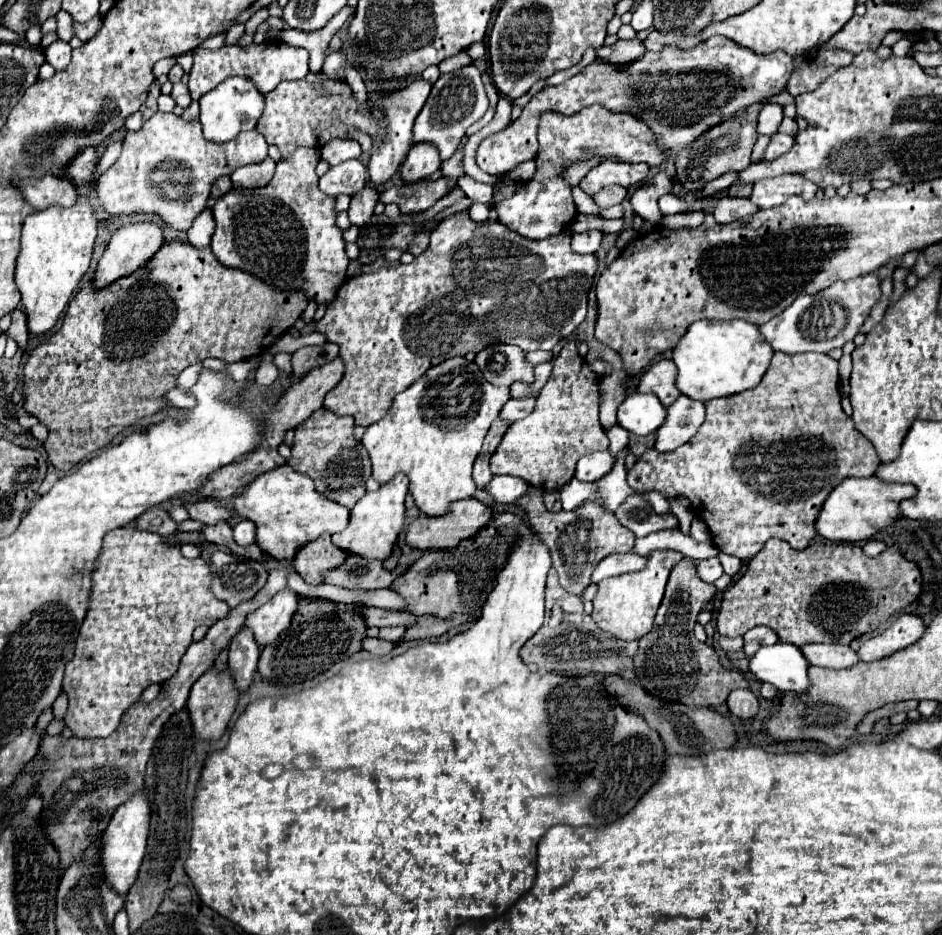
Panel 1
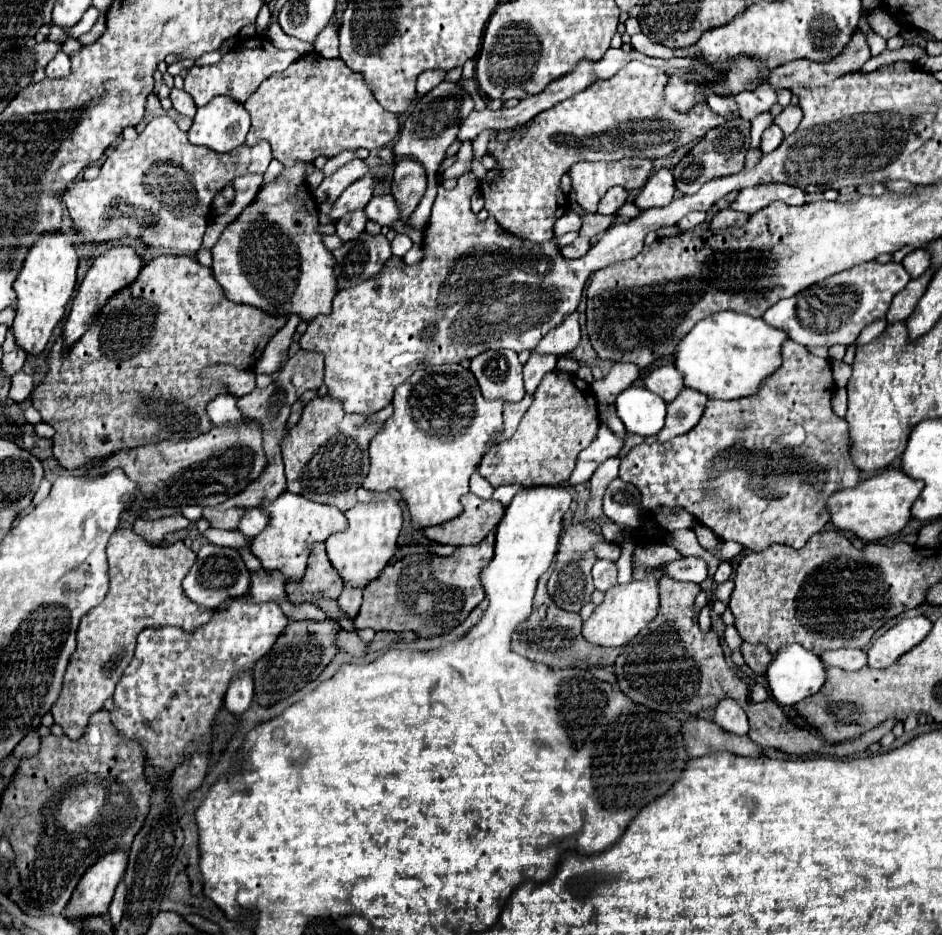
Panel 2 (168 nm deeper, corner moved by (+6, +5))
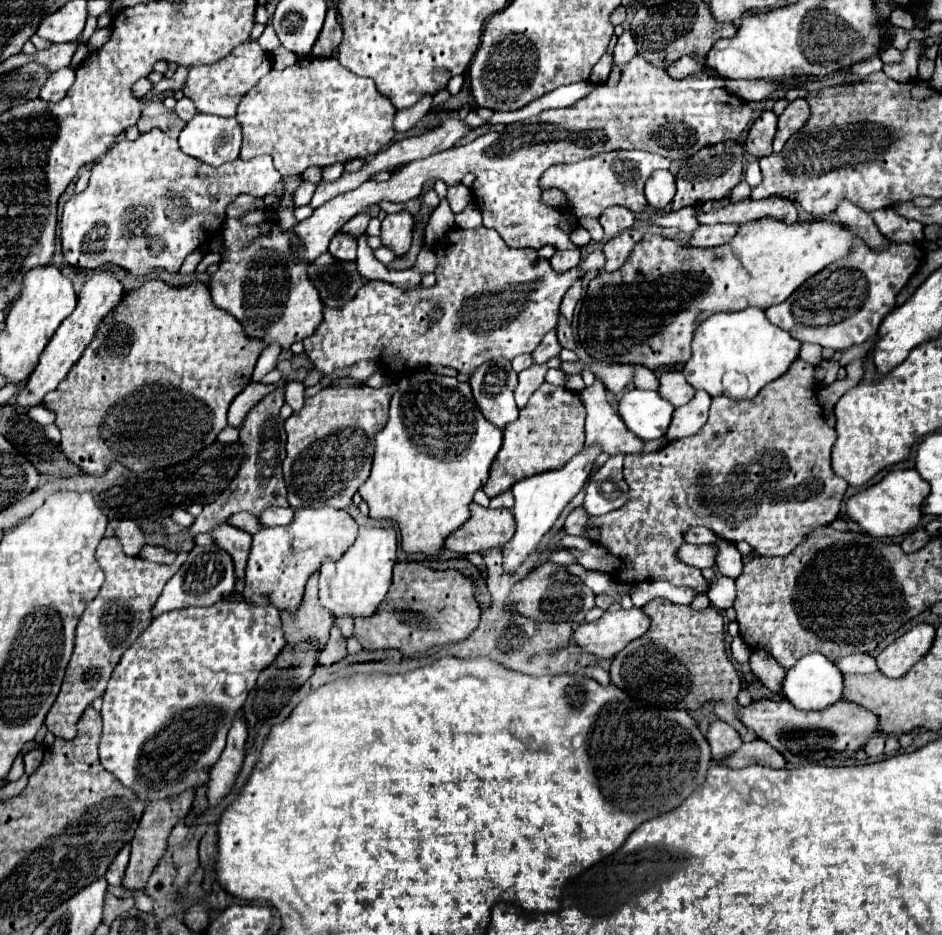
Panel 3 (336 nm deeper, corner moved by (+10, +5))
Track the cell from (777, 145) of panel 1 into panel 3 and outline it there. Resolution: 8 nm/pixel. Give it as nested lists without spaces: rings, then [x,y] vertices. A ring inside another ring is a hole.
[[[763,112],[751,126],[747,140],[745,140],[745,150],[757,158],[769,156],[771,150],[771,142],[775,136],[775,128],[777,128],[777,116],[773,112]]]

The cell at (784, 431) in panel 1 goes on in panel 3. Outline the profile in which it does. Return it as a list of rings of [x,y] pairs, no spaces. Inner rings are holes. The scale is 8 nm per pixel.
[[[801,358],[795,360],[781,378],[769,382],[751,400],[715,398],[709,420],[695,436],[669,442],[653,454],[629,454],[625,458],[623,476],[629,484],[629,502],[613,514],[597,516],[591,522],[595,542],[601,542],[611,554],[631,562],[629,570],[617,574],[619,580],[629,584],[669,580],[675,586],[691,586],[697,594],[705,594],[709,586],[701,570],[675,558],[683,542],[685,526],[705,526],[729,542],[745,540],[759,556],[787,556],[809,532],[831,524],[839,516],[849,484],[831,468],[835,428],[827,426],[819,400],[815,398],[815,366]]]

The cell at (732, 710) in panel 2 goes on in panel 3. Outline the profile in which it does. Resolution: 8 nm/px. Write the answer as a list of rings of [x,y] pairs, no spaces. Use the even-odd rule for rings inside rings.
[[[715,720],[709,726],[709,732],[707,732],[705,738],[707,738],[715,758],[723,758],[723,756],[731,754],[733,750],[737,750],[743,744],[739,732],[731,724],[727,724],[723,720]]]

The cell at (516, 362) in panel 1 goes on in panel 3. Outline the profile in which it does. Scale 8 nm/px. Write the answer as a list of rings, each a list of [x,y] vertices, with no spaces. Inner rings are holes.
[[[507,358],[487,360],[475,368],[471,380],[473,396],[481,412],[489,422],[505,428],[519,416],[513,400],[513,390],[517,388],[517,374]]]

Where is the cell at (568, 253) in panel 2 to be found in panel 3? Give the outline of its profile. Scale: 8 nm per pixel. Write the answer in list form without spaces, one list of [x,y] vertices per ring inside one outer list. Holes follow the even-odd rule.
[[[571,248],[571,250],[557,250],[551,258],[551,266],[553,270],[557,272],[565,272],[573,266],[577,266],[581,262],[581,254],[579,254],[579,248]]]

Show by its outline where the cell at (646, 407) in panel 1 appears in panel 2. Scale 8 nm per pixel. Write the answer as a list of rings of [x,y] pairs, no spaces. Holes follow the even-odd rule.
[[[629,386],[623,390],[615,400],[615,408],[627,432],[643,438],[657,436],[665,424],[667,404],[643,386]]]

